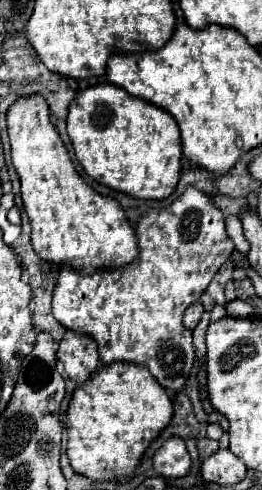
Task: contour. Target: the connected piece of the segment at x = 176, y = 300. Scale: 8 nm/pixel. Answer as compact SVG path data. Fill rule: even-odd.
M189 187L169 209L149 209L137 225L137 239L139 259L121 269L103 269L95 275L83 275L81 271L61 267L53 293L53 315L65 329L93 337L99 347L99 357L105 365L115 361L145 365L163 389L179 393L183 391L195 363L191 331L183 327L183 313L201 297L213 275L231 257L235 247L225 231L223 213L195 187Z

